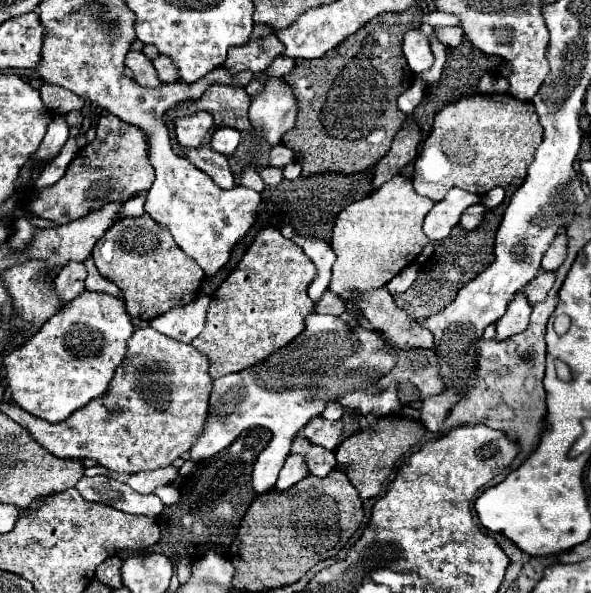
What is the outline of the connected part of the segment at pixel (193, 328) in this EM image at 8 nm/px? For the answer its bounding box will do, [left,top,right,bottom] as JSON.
[150,295,210,343]

